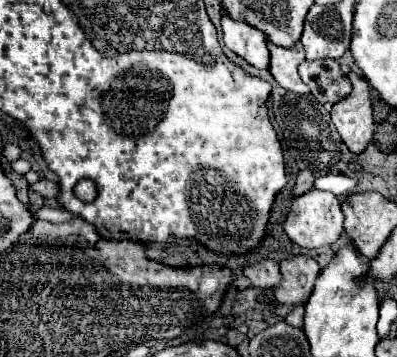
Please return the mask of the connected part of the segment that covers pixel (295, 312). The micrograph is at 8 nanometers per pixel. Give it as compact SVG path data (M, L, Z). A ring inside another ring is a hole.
M295 306L287 316L285 316L285 322L289 326L295 326L295 328L301 328L303 326L303 306Z

